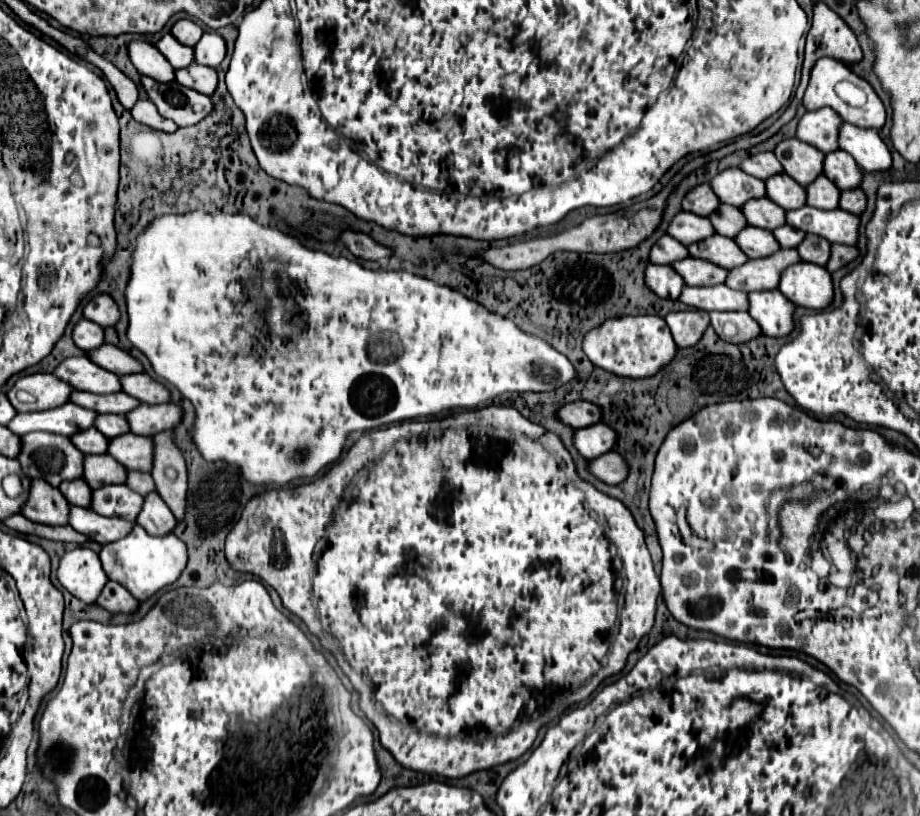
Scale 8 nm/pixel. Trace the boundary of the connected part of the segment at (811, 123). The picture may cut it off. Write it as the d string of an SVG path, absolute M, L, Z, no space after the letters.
M831 108L805 112L797 124L797 138L813 144L821 152L831 152L837 146L837 128L843 120Z

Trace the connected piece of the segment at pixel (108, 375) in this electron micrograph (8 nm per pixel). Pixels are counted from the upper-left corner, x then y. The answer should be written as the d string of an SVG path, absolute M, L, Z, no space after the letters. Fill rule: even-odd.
M85 354L65 358L55 370L53 376L71 384L75 390L85 390L93 394L111 394L121 390L121 384L113 372L99 368Z

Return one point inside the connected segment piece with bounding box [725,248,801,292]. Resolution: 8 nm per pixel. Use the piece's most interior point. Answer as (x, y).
(757, 273)

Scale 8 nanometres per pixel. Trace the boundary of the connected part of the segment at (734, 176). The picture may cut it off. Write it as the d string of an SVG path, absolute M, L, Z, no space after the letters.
M727 168L727 170L719 172L711 180L711 188L723 204L731 204L737 208L751 198L765 196L763 180L749 176L739 168Z

